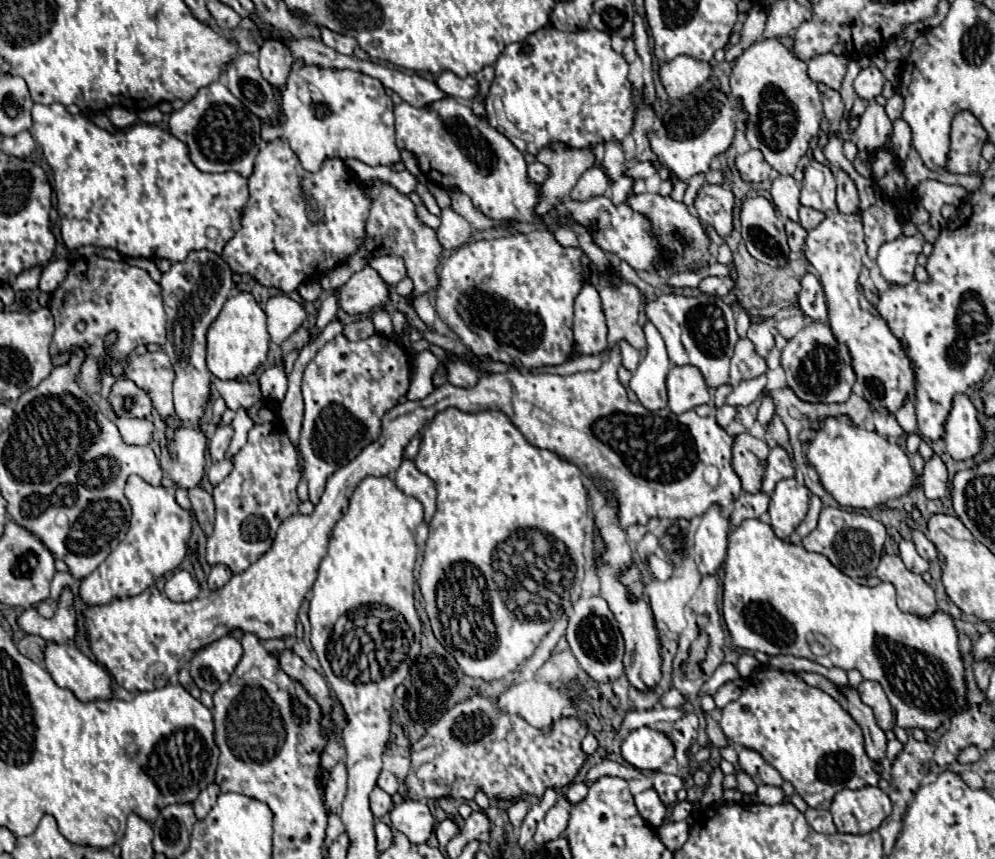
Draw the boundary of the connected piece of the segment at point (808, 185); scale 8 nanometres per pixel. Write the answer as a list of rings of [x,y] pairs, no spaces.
[[[811,160],[803,172],[805,176],[803,176],[803,186],[801,186],[801,204],[821,210],[821,212],[827,212],[827,210],[837,212],[835,178],[831,170],[825,164]]]

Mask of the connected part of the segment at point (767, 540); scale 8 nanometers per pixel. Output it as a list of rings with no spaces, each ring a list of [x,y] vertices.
[[[757,518],[745,520],[731,530],[723,570],[723,618],[737,648],[751,652],[759,650],[769,656],[803,656],[825,668],[857,668],[863,678],[883,686],[891,706],[897,710],[897,724],[905,730],[937,730],[955,712],[965,708],[963,660],[957,644],[957,630],[949,614],[941,610],[931,618],[903,614],[897,608],[893,584],[881,582],[875,588],[861,586],[837,570],[823,554],[807,552],[803,546],[779,540],[773,528]]]

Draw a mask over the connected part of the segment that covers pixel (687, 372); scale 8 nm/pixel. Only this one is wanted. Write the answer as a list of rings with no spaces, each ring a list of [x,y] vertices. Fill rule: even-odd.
[[[673,366],[667,374],[667,390],[669,408],[673,414],[681,414],[711,402],[709,388],[705,388],[705,380],[701,380],[697,368]]]

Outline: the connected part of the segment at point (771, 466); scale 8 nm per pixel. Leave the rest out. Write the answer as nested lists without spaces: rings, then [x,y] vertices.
[[[775,446],[769,454],[769,458],[767,458],[767,470],[765,470],[765,478],[763,478],[763,492],[771,494],[779,480],[793,478],[793,476],[795,476],[795,468],[793,468],[791,456],[785,452],[785,448]]]

